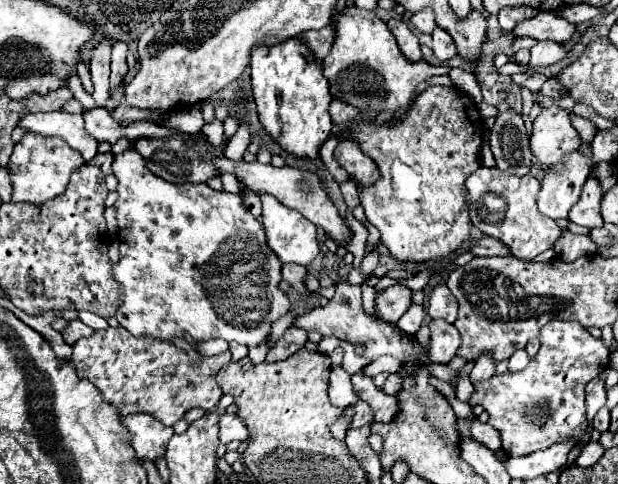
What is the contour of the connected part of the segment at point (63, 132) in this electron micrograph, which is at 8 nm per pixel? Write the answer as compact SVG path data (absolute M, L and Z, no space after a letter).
M31 112L19 118L19 128L41 134L41 136L59 136L69 146L79 150L89 162L97 154L97 140L91 138L83 126L83 114L71 112Z

